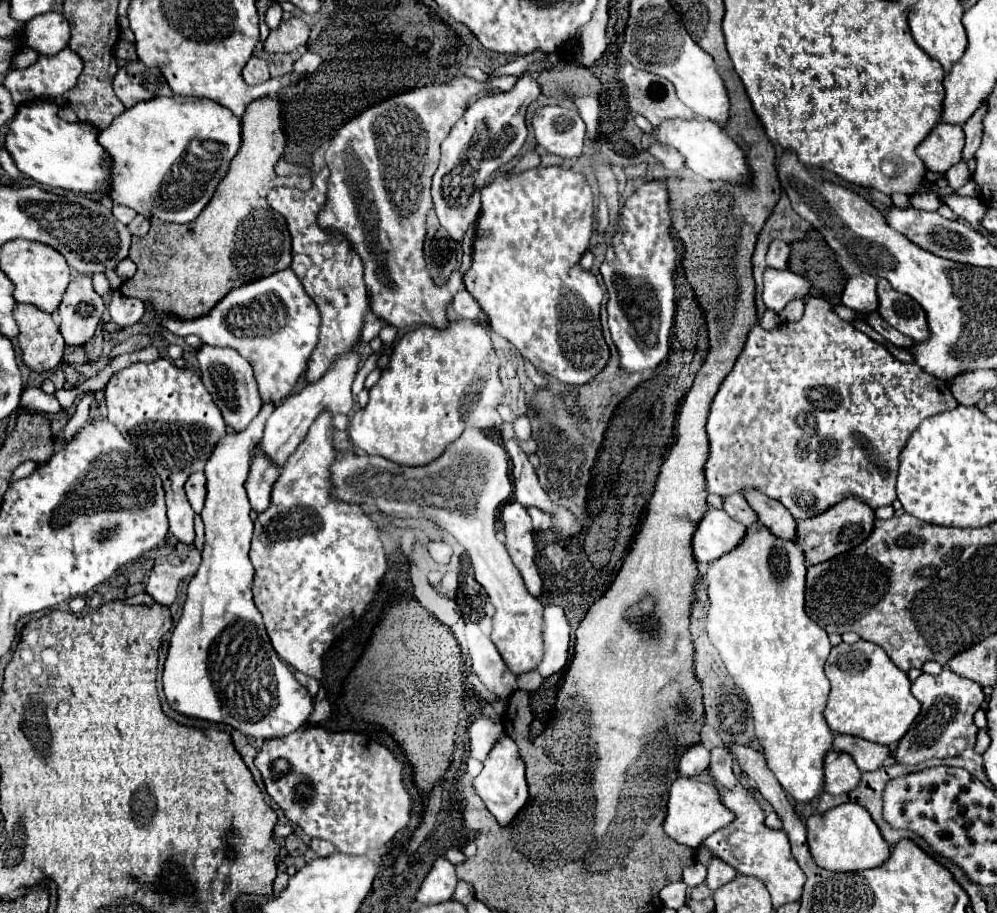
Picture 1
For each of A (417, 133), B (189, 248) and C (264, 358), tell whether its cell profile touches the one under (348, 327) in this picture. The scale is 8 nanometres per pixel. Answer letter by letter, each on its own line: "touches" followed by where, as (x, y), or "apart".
A: touches (345, 236)
B: touches (282, 216)
C: touches (317, 310)

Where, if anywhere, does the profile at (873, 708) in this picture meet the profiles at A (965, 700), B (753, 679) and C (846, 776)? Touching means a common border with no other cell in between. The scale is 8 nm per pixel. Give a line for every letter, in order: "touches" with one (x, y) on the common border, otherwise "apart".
A: touches (914, 718)
B: touches (828, 694)
C: apart

